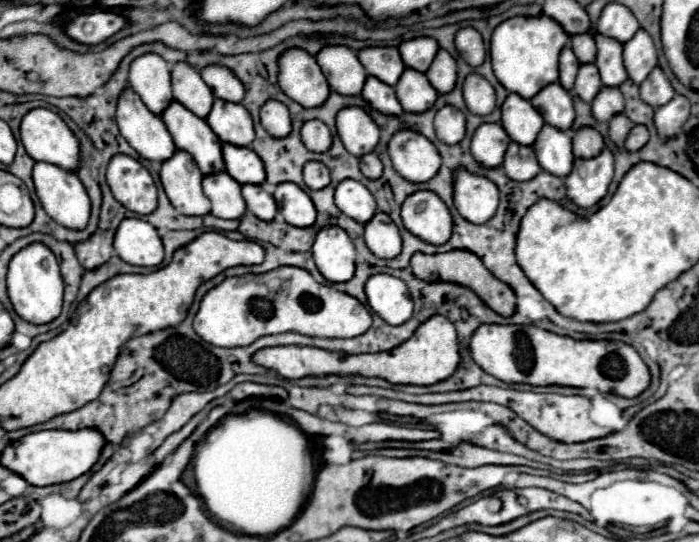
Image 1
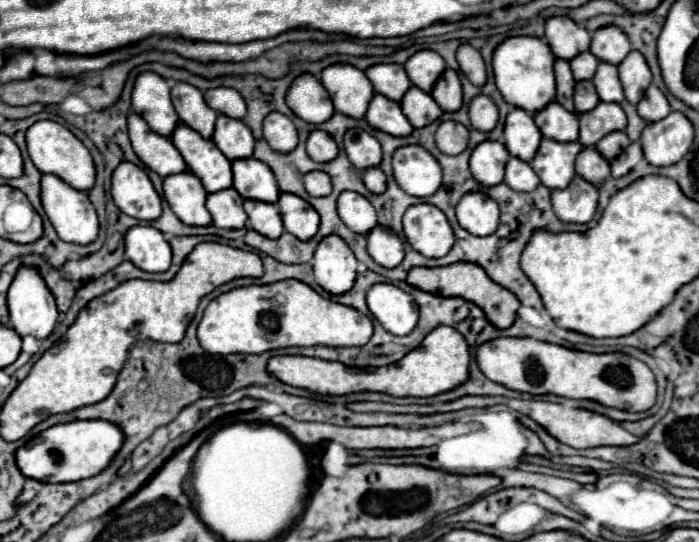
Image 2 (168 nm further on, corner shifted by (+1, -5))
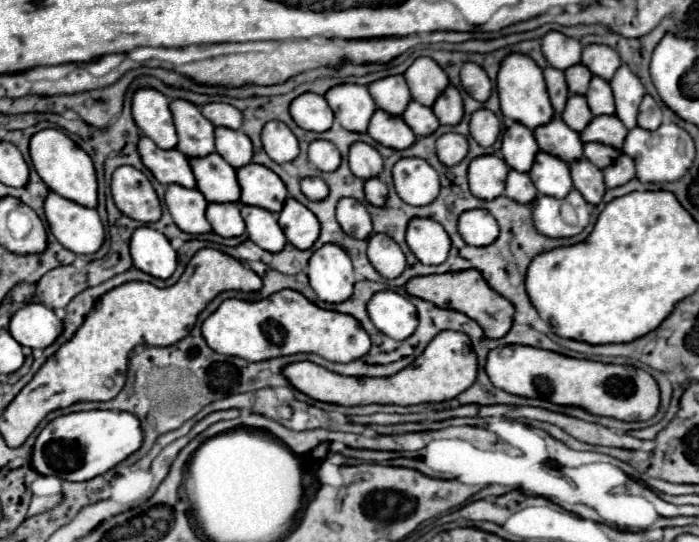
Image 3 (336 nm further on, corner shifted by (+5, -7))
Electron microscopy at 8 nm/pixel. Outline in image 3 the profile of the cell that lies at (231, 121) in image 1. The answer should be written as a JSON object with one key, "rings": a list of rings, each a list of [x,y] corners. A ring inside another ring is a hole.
{"rings":[[[223,126],[215,128],[215,150],[233,168],[241,168],[253,158],[253,144],[249,136],[245,136],[245,132],[241,130],[231,130]]]}

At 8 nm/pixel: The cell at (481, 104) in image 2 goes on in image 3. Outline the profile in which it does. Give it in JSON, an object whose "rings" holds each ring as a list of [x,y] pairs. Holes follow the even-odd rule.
{"rings":[[[481,108],[481,110],[475,110],[471,114],[471,122],[469,122],[469,128],[471,128],[471,136],[481,144],[481,146],[491,146],[497,136],[499,136],[499,130],[501,130],[501,124],[497,120],[497,116],[487,110],[487,108]]]}

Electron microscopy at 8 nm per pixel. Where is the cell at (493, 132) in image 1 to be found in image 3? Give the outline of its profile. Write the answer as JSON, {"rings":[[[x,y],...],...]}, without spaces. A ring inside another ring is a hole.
{"rings":[[[495,154],[477,156],[469,164],[469,188],[481,200],[493,200],[505,190],[509,166]]]}

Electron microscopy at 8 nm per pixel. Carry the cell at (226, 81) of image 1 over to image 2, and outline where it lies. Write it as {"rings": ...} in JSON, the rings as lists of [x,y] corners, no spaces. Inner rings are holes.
{"rings":[[[213,88],[213,90],[207,90],[205,92],[205,102],[209,104],[209,108],[213,108],[215,112],[225,114],[229,118],[241,120],[247,114],[245,100],[233,88]]]}

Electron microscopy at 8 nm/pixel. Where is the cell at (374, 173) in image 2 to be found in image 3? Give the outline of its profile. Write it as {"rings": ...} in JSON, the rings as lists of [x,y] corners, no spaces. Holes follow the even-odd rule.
{"rings":[[[379,178],[365,180],[365,198],[373,206],[383,206],[385,200],[387,200],[387,186]]]}

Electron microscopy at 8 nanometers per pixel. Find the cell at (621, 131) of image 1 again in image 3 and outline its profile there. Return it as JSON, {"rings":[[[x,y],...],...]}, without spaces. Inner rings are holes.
{"rings":[[[589,142],[583,146],[585,148],[585,158],[593,164],[597,164],[597,168],[607,168],[609,164],[613,164],[613,160],[621,154],[617,148],[601,144],[601,142]]]}

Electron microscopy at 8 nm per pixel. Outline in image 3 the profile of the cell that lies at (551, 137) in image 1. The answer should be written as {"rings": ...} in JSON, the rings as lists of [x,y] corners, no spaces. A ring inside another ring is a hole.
{"rings":[[[539,152],[535,156],[535,164],[529,170],[529,176],[537,192],[545,196],[565,198],[573,188],[573,182],[569,176],[569,164],[547,152]]]}

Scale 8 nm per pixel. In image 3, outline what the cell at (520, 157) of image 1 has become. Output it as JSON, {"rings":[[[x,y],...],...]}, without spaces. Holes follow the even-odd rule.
{"rings":[[[509,170],[507,180],[505,180],[505,194],[511,200],[521,200],[521,204],[527,204],[529,200],[533,200],[537,196],[537,190],[535,190],[535,184],[531,182],[529,174]]]}

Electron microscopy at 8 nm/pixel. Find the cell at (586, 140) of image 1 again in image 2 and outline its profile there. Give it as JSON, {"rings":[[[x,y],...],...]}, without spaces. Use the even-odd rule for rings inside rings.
{"rings":[[[585,148],[575,160],[575,172],[589,184],[601,186],[609,176],[609,162],[595,148]]]}

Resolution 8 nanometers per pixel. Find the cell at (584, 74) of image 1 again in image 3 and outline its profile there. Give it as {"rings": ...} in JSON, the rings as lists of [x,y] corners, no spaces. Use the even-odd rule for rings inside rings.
{"rings":[[[571,94],[561,118],[565,120],[565,124],[569,124],[569,128],[573,128],[575,132],[581,132],[581,128],[585,128],[585,124],[589,124],[589,120],[593,118],[593,114],[589,112],[585,96],[583,94]]]}

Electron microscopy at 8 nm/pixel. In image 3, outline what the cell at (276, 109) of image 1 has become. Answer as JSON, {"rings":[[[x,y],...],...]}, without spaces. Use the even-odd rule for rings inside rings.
{"rings":[[[271,120],[265,124],[261,132],[261,142],[269,158],[275,160],[277,164],[291,162],[299,152],[299,142],[295,134],[283,122],[277,122],[277,120]]]}

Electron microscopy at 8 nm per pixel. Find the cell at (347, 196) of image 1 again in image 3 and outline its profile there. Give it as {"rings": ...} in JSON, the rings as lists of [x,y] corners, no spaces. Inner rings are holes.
{"rings":[[[341,198],[339,200],[337,222],[341,224],[345,234],[359,238],[359,240],[365,240],[373,232],[371,216],[369,216],[367,208],[355,198]]]}

